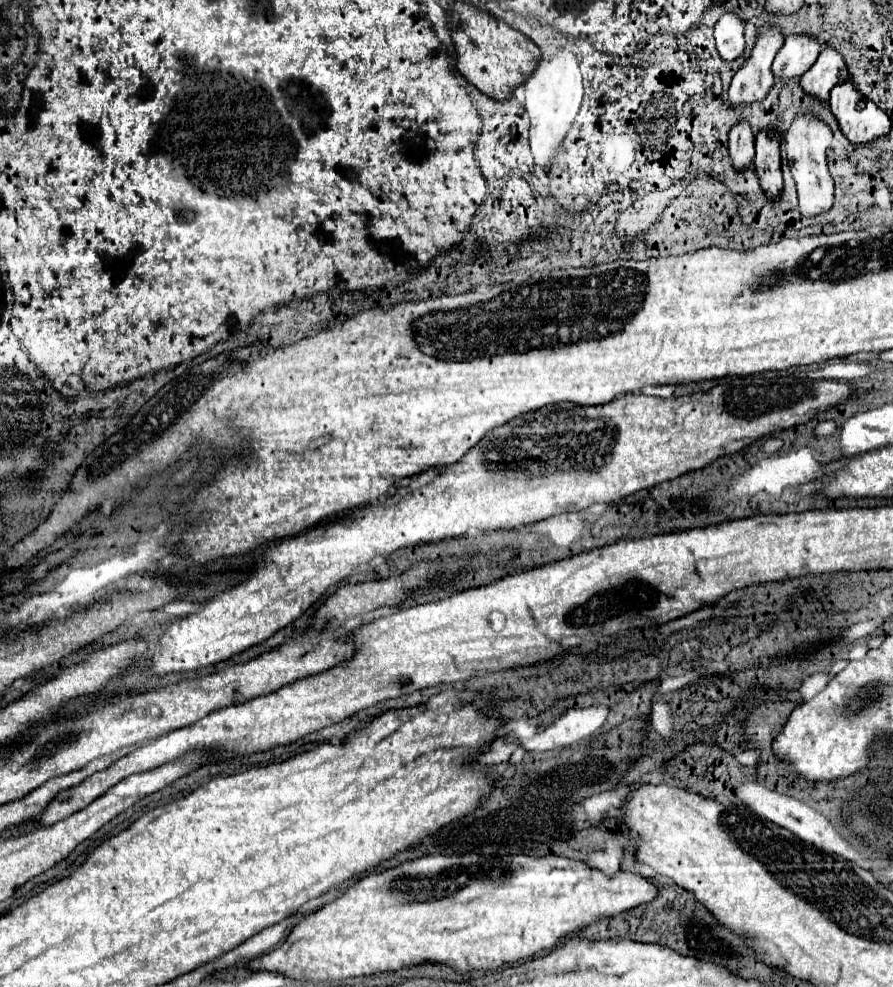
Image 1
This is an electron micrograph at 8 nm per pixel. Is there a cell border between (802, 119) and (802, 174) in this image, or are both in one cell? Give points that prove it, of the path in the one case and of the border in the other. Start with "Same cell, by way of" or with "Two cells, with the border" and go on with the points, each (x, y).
Same cell, by way of (804, 147)

